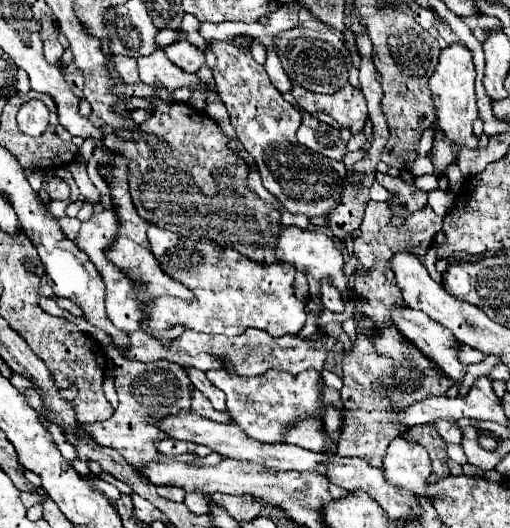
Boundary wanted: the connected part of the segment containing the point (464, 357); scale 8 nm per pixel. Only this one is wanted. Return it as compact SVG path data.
M461 345L459 347L459 359L465 363L465 365L471 365L471 363L481 363L485 359L485 355L481 351L475 351L467 345Z

